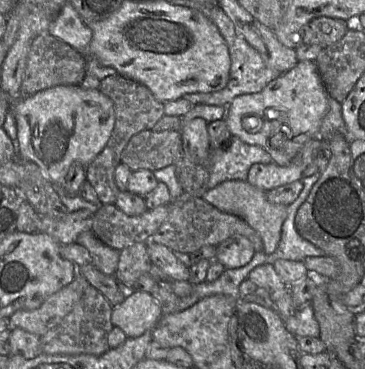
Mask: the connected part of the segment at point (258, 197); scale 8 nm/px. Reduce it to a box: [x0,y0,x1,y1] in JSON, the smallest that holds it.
[202,180,288,254]

